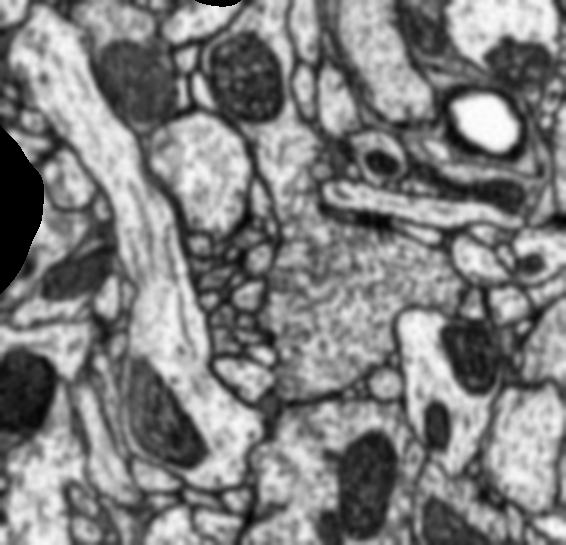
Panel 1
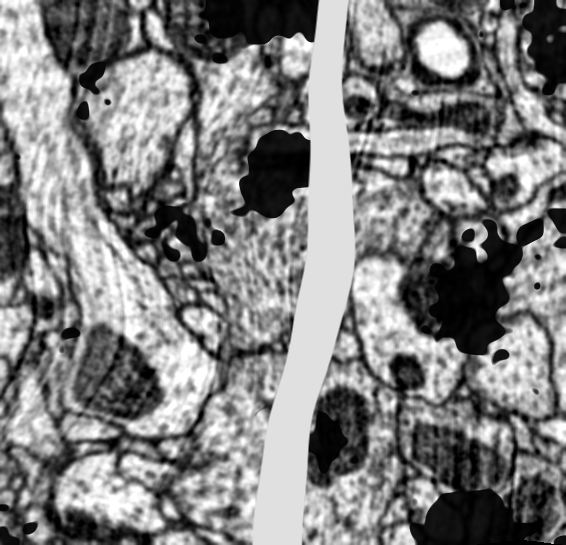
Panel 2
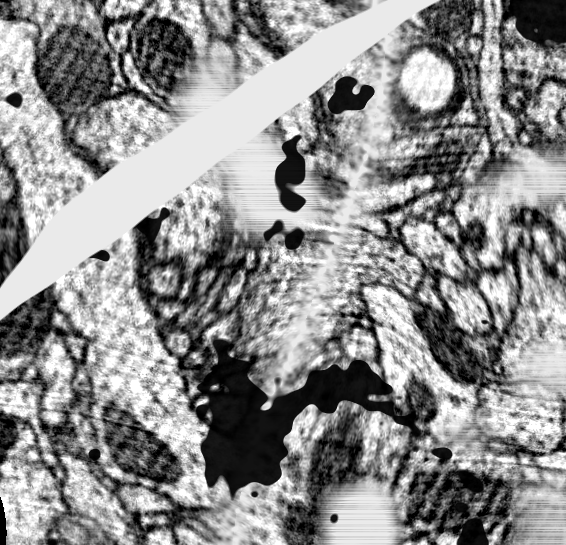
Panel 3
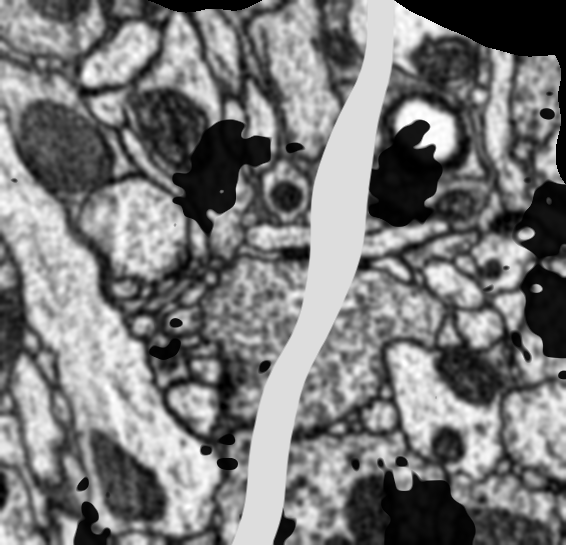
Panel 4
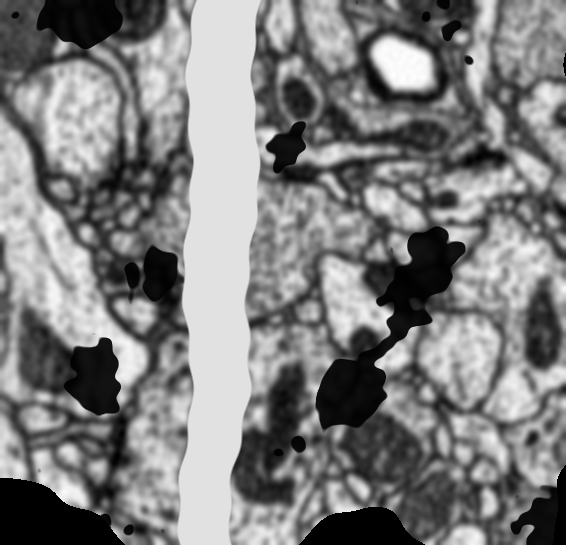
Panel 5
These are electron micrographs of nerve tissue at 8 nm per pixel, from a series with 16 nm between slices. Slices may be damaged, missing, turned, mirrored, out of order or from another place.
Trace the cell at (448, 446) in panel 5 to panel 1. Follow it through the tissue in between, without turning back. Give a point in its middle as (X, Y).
(516, 519)

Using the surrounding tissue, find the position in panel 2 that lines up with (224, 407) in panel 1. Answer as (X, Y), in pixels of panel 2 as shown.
(192, 357)

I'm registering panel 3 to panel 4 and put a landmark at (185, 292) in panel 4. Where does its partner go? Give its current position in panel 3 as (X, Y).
(225, 290)

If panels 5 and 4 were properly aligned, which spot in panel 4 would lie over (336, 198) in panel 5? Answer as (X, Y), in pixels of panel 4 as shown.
(401, 281)

